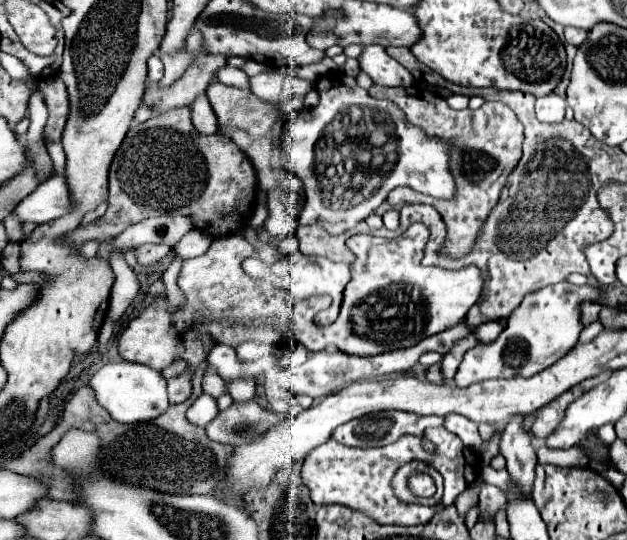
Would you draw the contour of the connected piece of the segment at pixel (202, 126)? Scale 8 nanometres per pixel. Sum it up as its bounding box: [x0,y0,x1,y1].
[189,93,217,135]

